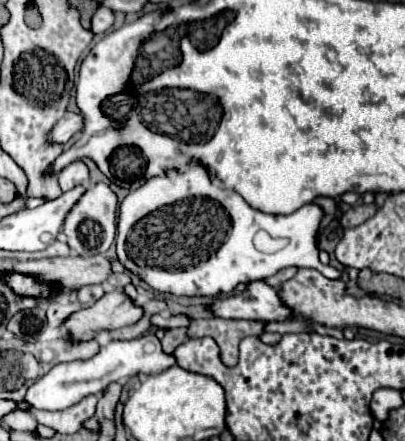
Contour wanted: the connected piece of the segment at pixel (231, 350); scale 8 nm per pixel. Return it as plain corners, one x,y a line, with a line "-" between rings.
209,318
209,320
193,320
189,324
189,338
211,336
217,342
225,366
237,364
237,346
245,336
261,336
261,334
263,334
263,322
255,320

